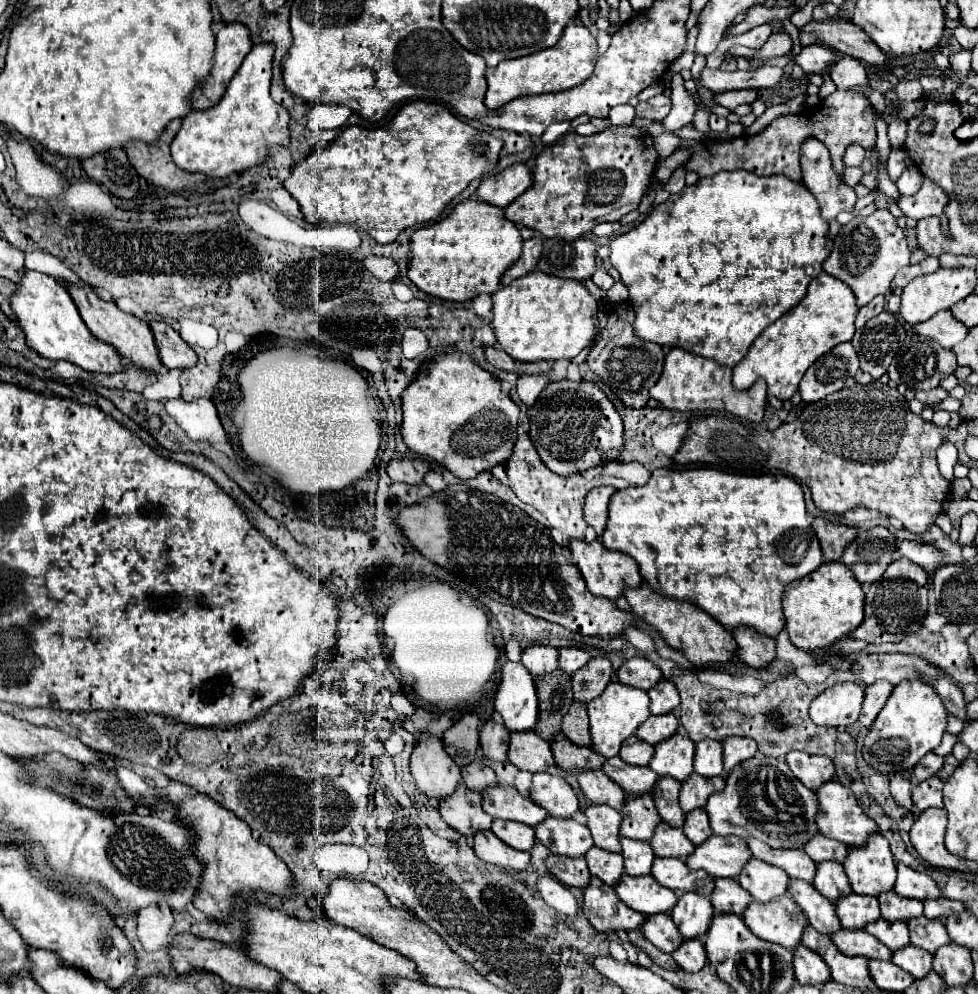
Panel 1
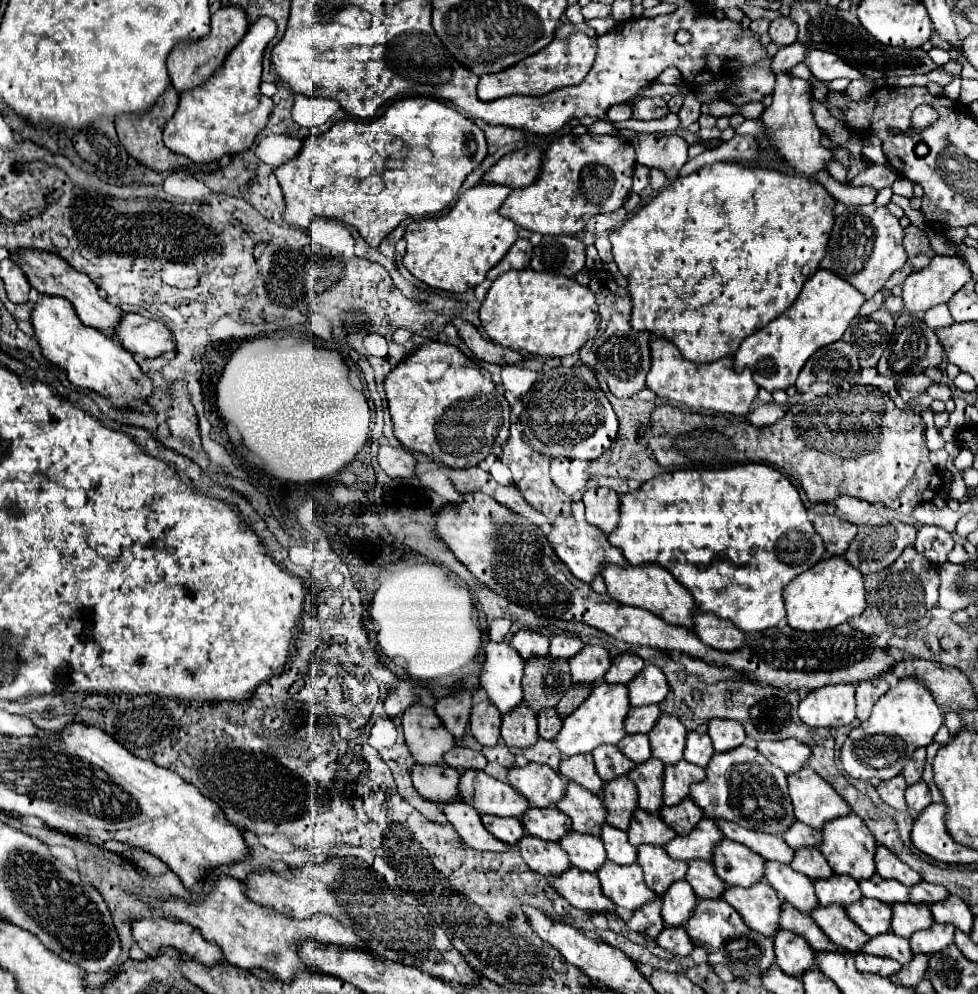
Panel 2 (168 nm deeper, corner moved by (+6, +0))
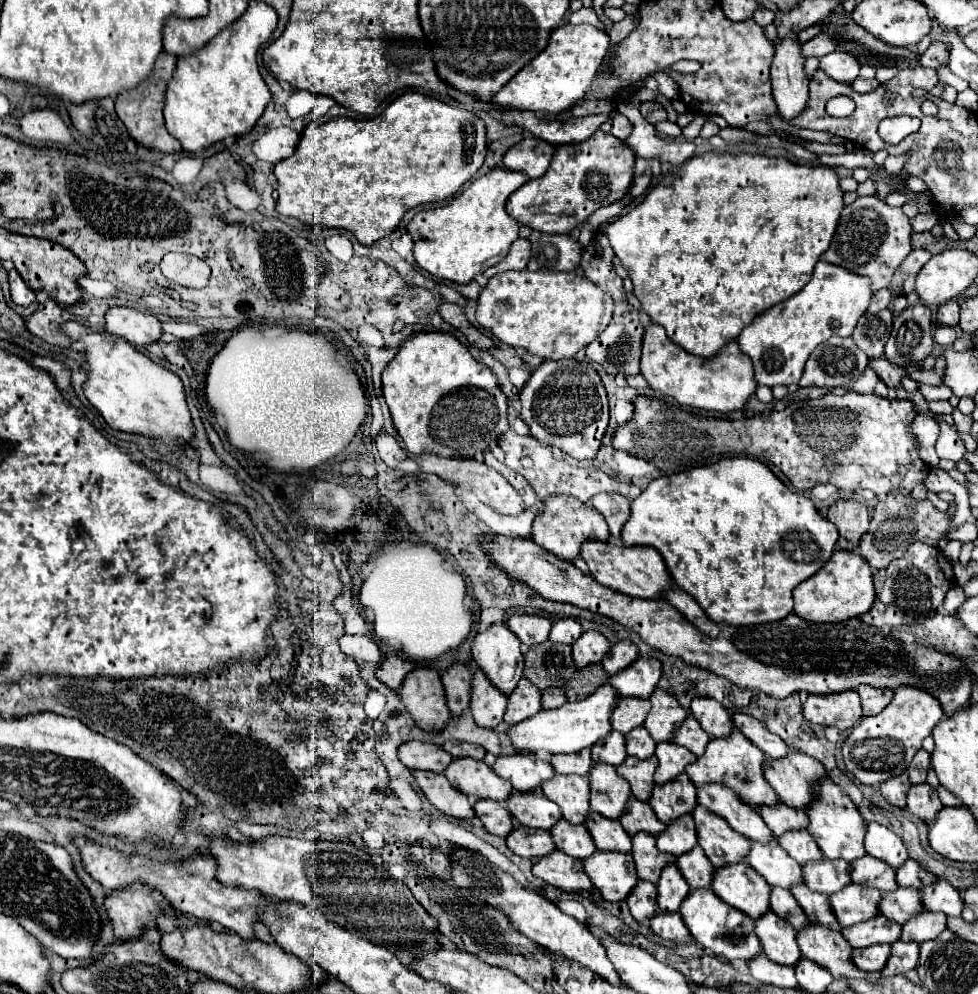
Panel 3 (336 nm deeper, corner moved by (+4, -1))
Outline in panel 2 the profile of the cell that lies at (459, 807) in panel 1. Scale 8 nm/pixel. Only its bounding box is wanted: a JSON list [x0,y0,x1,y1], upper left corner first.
[411,763,459,803]

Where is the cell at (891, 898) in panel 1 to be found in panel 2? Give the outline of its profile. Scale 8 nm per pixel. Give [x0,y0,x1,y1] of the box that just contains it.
[859,873,909,903]

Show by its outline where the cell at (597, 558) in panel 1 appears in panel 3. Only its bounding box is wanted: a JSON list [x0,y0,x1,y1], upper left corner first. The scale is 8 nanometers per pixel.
[531,496,611,564]

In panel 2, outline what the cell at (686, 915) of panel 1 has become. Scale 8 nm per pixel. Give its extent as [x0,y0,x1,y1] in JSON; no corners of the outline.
[661,879,697,927]

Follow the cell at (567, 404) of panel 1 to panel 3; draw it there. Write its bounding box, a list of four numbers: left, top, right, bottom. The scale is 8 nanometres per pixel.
[519,360,609,460]

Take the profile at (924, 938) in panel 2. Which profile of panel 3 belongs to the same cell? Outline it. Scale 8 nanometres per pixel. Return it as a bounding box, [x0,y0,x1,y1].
[901,912,947,944]

